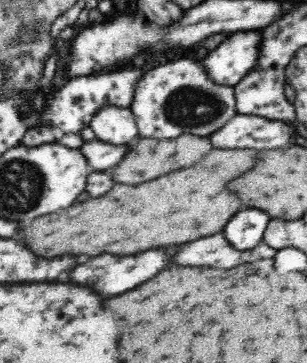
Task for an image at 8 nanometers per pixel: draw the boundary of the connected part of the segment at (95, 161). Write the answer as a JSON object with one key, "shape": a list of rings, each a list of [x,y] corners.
{"shape":[[[137,135],[134,141],[123,143],[123,145],[115,145],[114,143],[107,143],[95,138],[94,140],[85,141],[80,150],[84,157],[87,158],[93,171],[111,170],[124,158],[124,155],[131,148],[135,147],[139,137]]]}

